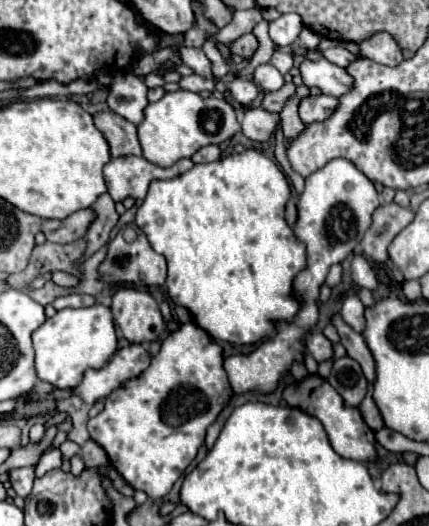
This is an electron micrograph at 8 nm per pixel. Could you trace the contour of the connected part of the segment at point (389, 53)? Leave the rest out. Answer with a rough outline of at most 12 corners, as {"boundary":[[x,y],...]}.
{"boundary":[[386,32],[358,42],[360,56],[398,66],[404,50]]}

